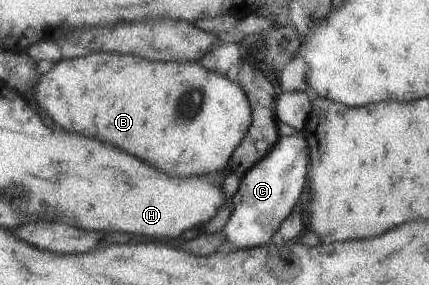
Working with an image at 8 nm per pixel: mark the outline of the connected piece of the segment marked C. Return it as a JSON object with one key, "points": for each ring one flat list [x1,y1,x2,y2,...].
{"points":[[302,133,291,136,279,136,276,143,261,157,248,171,241,177,235,193,231,197,232,209,230,217,222,226,220,232,235,247,244,249,259,246,272,240,273,233,281,225,281,221,292,212,293,207,301,199,304,191,304,181,306,181,306,171,308,171,309,145,306,143]]}

